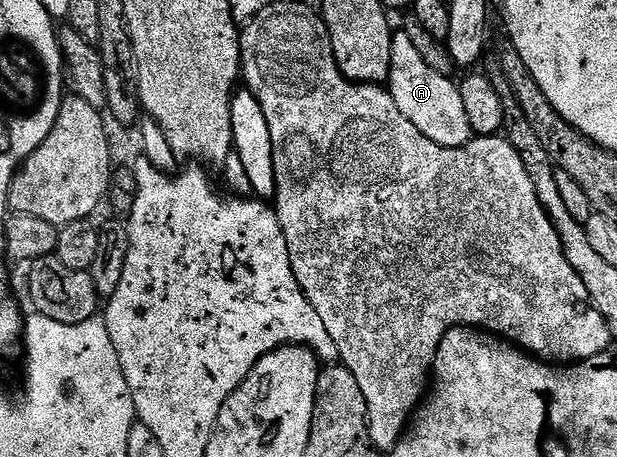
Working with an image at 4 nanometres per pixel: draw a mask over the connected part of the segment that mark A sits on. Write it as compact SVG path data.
M399 31L391 38L391 76L389 92L397 103L401 115L433 143L441 147L461 147L473 139L465 103L461 103L459 86L450 76L443 76L421 59L407 32Z

